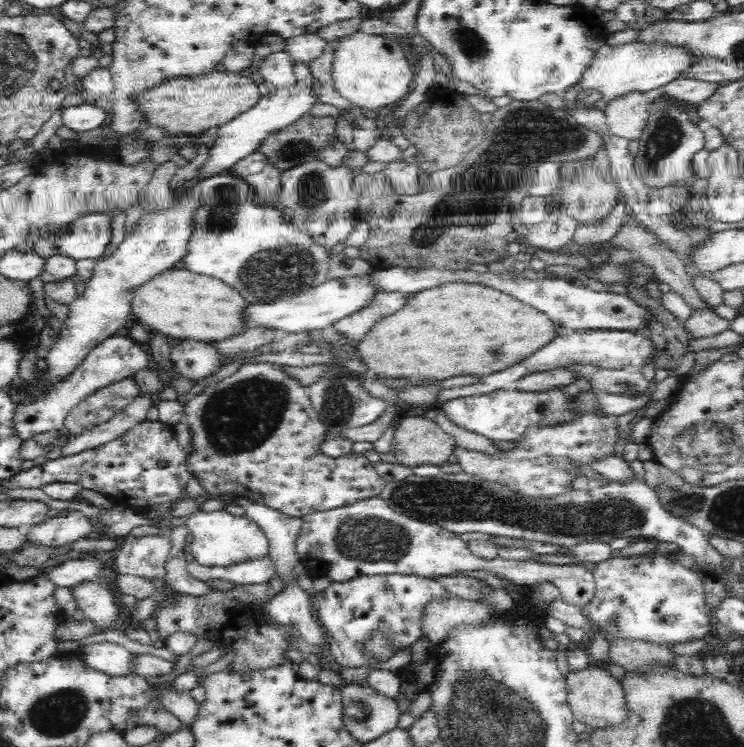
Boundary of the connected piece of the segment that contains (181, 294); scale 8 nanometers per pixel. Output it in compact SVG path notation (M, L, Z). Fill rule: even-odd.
M183 266L163 272L161 275L144 283L133 292L132 321L138 322L150 331L158 331L170 336L173 341L184 341L192 338L196 341L220 342L230 340L236 335L245 334L249 320L250 302L223 280L190 272Z

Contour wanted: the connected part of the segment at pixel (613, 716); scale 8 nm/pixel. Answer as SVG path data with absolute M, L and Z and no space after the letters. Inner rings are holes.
M590 663L582 672L569 672L565 678L569 707L576 722L584 723L592 730L620 727L629 719L629 706L620 681L605 669Z

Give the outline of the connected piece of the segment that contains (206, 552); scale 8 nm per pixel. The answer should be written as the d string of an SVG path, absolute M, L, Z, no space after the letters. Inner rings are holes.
M226 509L213 512L200 512L186 516L186 527L194 537L191 542L195 562L206 567L222 567L235 563L260 559L268 555L269 543L264 531L246 515L236 516Z

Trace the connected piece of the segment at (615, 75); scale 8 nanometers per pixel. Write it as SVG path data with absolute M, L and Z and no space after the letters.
M635 40L626 44L614 46L604 45L596 51L596 56L590 61L590 68L578 86L573 87L568 94L574 96L577 91L589 89L598 91L604 102L612 101L615 97L631 91L647 93L660 89L666 84L673 83L686 76L704 56L689 48L688 44L668 44L662 40L640 41Z

